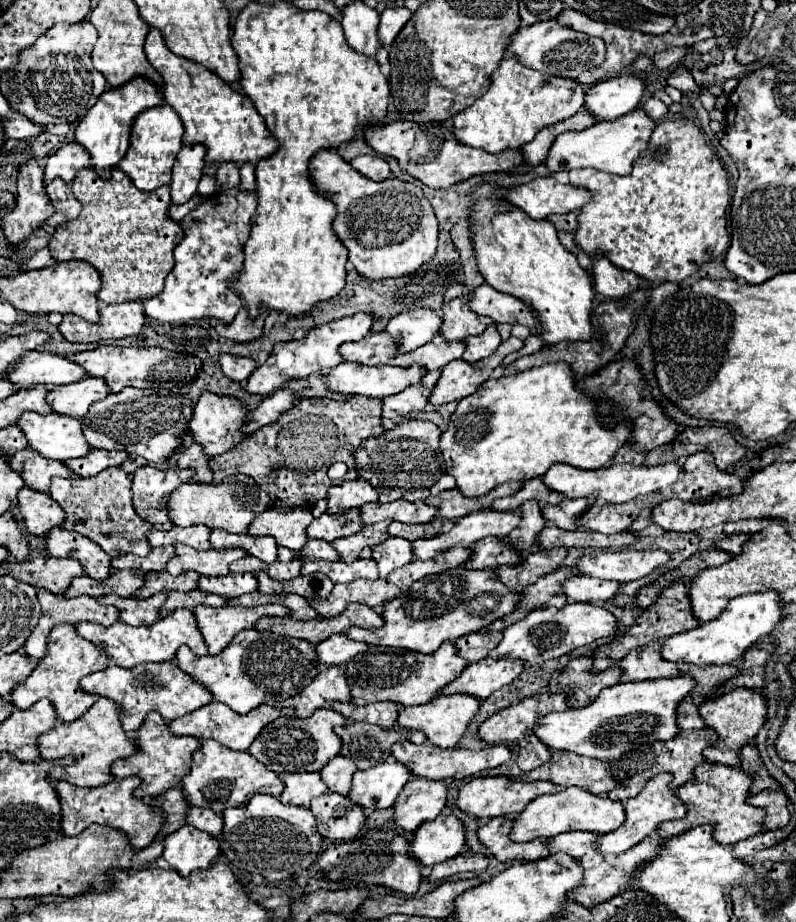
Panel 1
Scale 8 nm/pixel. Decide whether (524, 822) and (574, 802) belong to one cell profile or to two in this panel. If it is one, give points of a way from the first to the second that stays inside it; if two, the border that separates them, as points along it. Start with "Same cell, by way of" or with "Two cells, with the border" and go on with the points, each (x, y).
Same cell, by way of (557, 823)

